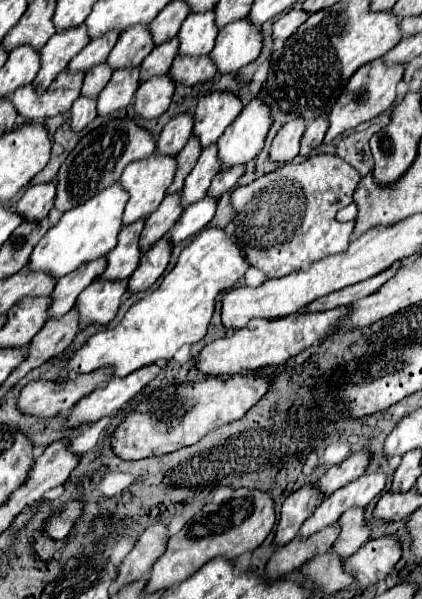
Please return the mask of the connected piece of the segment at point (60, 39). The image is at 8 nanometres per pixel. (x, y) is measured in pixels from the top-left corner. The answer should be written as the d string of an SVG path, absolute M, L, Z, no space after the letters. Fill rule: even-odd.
M84 25L52 35L50 41L40 49L40 71L32 81L34 91L38 95L44 93L54 81L54 77L58 77L58 73L66 69L72 57L76 57L78 51L82 51L88 45L88 41L90 39L86 35Z

